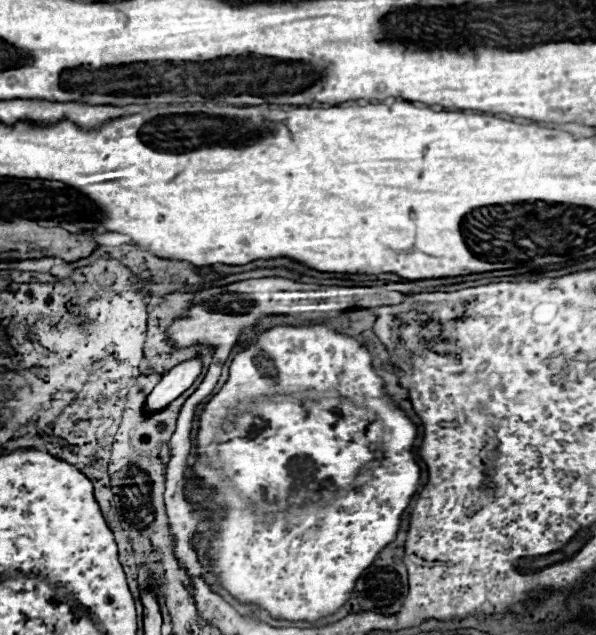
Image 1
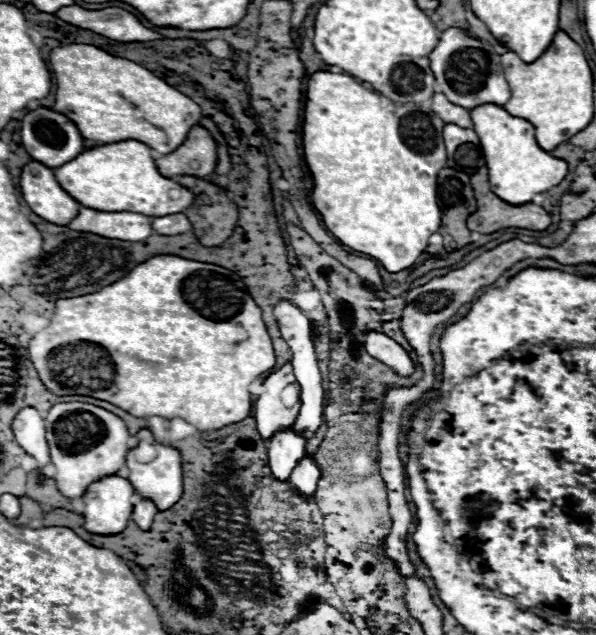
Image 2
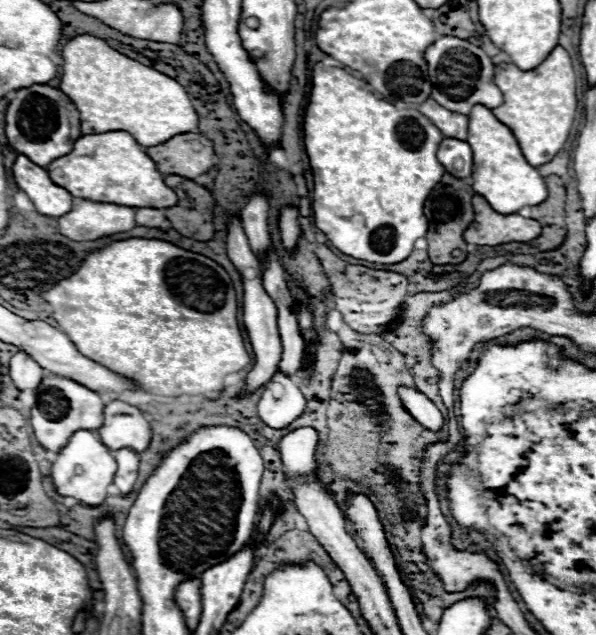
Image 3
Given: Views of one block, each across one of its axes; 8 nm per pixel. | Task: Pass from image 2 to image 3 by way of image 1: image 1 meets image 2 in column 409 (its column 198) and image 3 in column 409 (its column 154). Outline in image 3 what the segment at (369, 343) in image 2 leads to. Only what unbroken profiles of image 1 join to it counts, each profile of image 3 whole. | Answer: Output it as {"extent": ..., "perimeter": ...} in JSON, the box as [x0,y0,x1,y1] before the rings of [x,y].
{"extent":[400,386,444,432],"perimeter":[[[400,386],[400,400],[404,402],[404,408],[424,428],[428,428],[432,432],[440,432],[442,430],[444,418],[442,418],[440,410],[434,406],[434,402],[426,394],[422,394],[420,390],[410,388],[410,386]]]}

